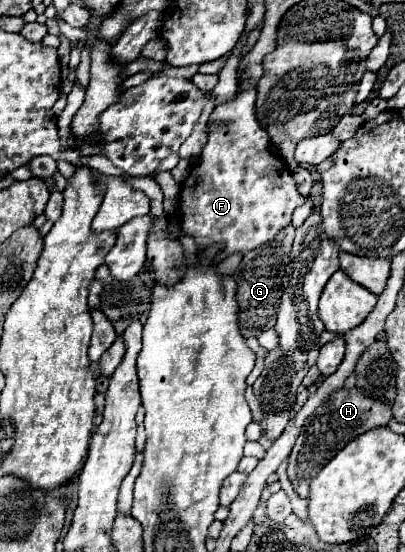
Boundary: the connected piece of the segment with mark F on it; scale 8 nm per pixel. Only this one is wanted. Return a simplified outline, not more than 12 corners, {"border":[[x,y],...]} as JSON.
{"border":[[257,90],[211,114],[181,228],[219,260],[305,202],[257,124]]}

